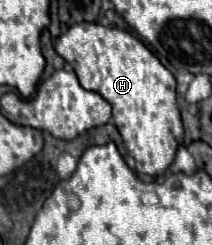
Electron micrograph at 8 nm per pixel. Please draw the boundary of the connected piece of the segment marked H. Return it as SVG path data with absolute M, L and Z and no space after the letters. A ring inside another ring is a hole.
M74 24L54 40L56 52L72 66L84 90L98 92L112 106L112 120L136 160L136 172L164 176L176 150L184 144L184 128L176 106L176 80L160 60L132 34L100 24Z

